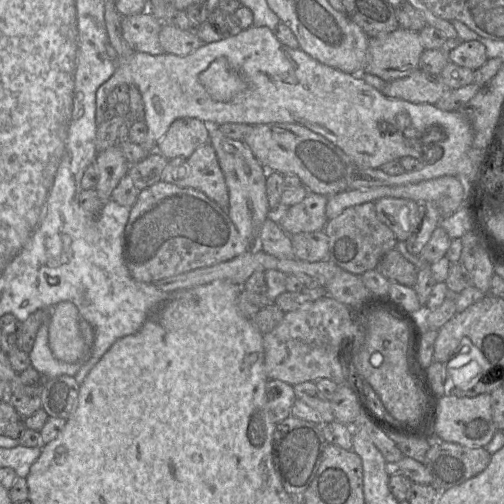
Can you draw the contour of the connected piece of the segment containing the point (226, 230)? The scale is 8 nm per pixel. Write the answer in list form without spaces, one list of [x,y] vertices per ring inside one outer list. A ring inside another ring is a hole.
[[[160,180],[139,191],[130,209],[122,247],[130,275],[137,281],[153,283],[231,260],[255,246],[241,236],[227,211],[206,194]]]

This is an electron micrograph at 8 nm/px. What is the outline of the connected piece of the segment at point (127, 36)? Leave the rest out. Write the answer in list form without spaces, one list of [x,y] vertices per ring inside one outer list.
[[[148,11],[121,18],[122,34],[128,45],[136,52],[151,55],[166,53],[159,42],[162,25],[163,22]]]

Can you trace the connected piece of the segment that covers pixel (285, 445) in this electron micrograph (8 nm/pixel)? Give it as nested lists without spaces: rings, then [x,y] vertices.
[[[291,415],[276,424],[272,445],[273,463],[284,490],[293,498],[301,497],[321,464],[322,453],[328,444],[322,435],[321,426]]]

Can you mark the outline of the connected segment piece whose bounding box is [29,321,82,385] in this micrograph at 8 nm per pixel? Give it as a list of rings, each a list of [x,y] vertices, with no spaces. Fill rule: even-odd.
[[[49,321],[44,322],[36,335],[33,349],[29,353],[31,366],[41,374],[40,385],[48,379],[61,375],[75,376],[82,366],[81,362],[67,363],[54,357],[48,343]]]

